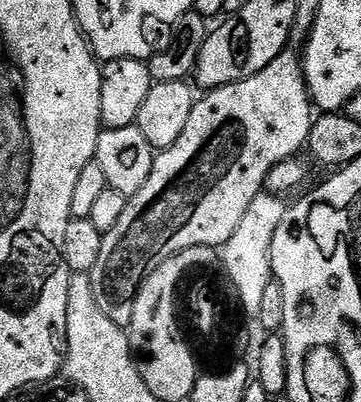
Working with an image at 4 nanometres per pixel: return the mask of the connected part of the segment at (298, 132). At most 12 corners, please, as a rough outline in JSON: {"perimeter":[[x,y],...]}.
{"perimeter":[[294,49],[206,92],[103,236],[89,286],[130,328],[140,285],[222,248],[307,147]]}

